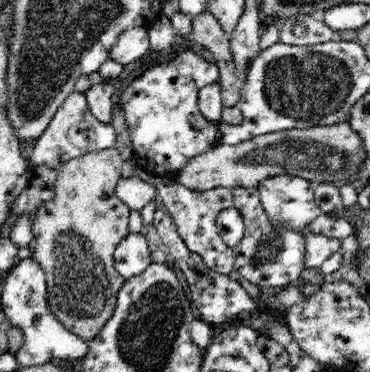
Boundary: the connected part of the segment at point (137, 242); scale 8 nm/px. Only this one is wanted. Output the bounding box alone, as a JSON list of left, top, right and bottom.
[114,233,151,280]

